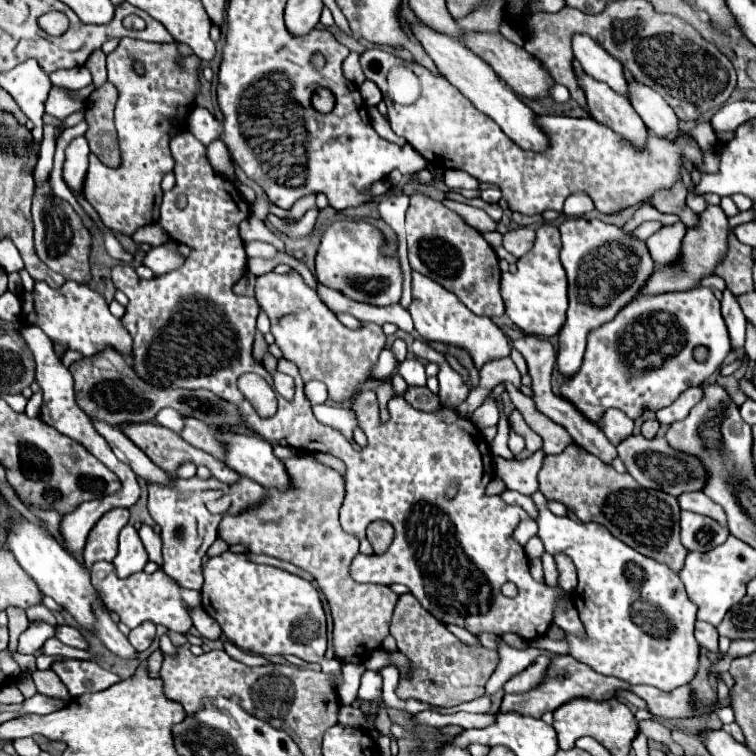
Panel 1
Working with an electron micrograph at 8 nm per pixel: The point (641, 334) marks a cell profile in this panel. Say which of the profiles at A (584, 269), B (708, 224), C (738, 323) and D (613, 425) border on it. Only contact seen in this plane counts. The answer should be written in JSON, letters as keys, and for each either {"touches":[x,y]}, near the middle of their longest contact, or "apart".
{"A":{"touches":[596,328]},"B":{"touches":[670,291]},"C":{"touches":[725,325]},"D":{"touches":[619,410]}}

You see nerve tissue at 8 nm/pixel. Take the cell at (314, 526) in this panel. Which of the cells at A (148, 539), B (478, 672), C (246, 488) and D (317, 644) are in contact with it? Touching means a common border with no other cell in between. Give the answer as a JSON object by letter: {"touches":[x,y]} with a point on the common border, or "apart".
{"A":"apart","B":{"touches":[392,614]},"C":{"touches":[250,506]},"D":{"touches":[317,587]}}

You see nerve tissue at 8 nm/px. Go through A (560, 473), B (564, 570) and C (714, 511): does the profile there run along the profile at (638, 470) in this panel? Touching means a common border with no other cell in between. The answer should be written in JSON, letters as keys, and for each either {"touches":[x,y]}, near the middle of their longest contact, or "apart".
{"A":{"touches":[650,488]},"B":"apart","C":{"touches":[688,492]}}

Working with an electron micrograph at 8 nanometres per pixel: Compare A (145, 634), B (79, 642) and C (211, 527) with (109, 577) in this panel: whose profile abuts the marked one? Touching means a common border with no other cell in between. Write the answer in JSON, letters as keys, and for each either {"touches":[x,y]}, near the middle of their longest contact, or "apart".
{"A":{"touches":[144,622]},"B":"apart","C":{"touches":[172,578]}}

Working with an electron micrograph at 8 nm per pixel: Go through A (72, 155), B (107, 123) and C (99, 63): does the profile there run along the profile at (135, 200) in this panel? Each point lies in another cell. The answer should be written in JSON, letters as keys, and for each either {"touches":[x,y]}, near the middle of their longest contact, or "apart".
{"A":{"touches":[84,175]},"B":{"touches":[116,132]},"C":{"touches":[106,68]}}

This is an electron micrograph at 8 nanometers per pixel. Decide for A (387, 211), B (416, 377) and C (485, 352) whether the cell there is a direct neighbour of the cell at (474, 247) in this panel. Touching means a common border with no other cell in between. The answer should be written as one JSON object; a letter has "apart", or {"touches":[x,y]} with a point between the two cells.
{"A":{"touches":[406,233]},"B":"apart","C":{"touches":[452,293]}}

